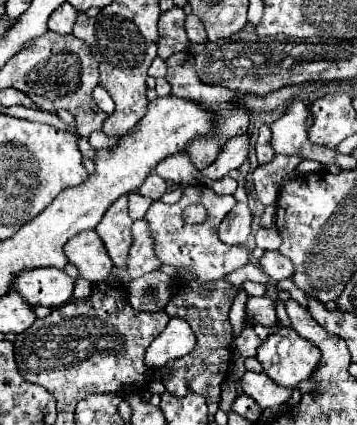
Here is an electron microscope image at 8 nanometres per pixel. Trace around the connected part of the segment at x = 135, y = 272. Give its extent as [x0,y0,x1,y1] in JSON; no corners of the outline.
[129,219,161,279]

